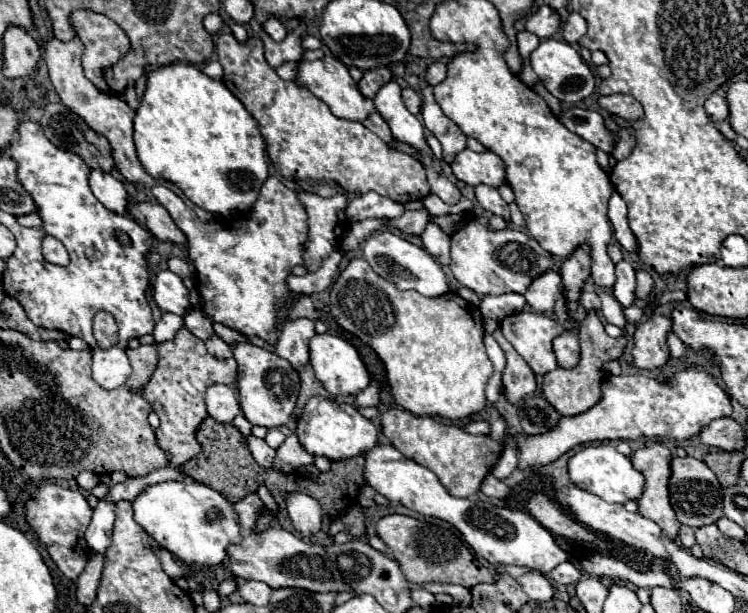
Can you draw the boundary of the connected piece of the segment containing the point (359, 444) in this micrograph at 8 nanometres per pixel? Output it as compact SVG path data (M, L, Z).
M313 396L303 406L299 418L297 418L297 436L301 446L313 454L313 456L325 456L329 460L345 460L353 458L357 454L367 452L371 446L377 444L377 426L363 418L351 404L339 404L329 398Z

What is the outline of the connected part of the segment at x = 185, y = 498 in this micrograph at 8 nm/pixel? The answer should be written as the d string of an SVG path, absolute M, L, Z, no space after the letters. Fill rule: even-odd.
M193 480L149 484L131 504L135 522L185 564L219 566L225 558L225 548L241 534L233 504L217 490Z

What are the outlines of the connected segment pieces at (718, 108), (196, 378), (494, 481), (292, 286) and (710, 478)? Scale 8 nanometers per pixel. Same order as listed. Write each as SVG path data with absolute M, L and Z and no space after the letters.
M711 94L705 102L705 110L709 114L709 118L713 122L723 122L729 118L729 108L727 108L727 100L719 94Z
M185 326L175 334L173 340L157 344L157 352L159 362L151 380L145 386L135 388L135 394L143 396L159 416L161 426L155 430L157 442L169 452L169 466L177 468L199 454L195 430L207 416L205 390L213 384L233 384L237 378L237 362L233 358L217 360L215 356L207 354L203 340L195 338Z
M489 474L483 484L481 484L481 492L485 496L491 496L491 498L505 498L509 494L509 488L505 482L501 482L499 478L495 478L493 474Z
M335 250L335 252L331 252L331 254L323 260L323 266L321 266L317 272L305 274L305 276L301 276L301 278L297 278L297 276L287 276L287 278L285 278L287 288L289 288L291 292L301 292L301 294L307 294L307 296L317 294L317 292L323 292L323 290L331 284L333 276L335 276L335 272L337 272L337 266L339 266L339 262L341 262L341 258L343 258L343 252L341 252L341 250Z
M671 458L671 476L669 476L669 498L671 508L677 514L677 520L685 526L699 528L705 524L713 524L723 516L723 488L717 482L717 476L707 468L703 460L695 458Z

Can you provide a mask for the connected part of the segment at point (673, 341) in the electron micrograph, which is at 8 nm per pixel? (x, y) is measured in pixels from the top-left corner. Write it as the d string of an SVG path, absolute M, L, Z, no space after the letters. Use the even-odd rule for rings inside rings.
M673 334L667 338L667 346L669 346L671 358L681 358L685 354L685 344L677 336L673 336Z

